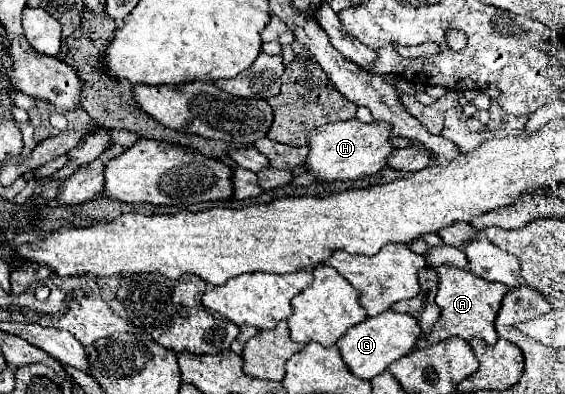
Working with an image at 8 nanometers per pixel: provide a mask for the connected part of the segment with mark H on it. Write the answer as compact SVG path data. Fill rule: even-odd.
M356 118L344 122L330 122L308 134L310 152L302 166L308 174L312 174L316 180L322 182L358 180L362 176L372 176L386 166L386 158L394 150L388 140L390 140L390 126L382 122L364 124Z

